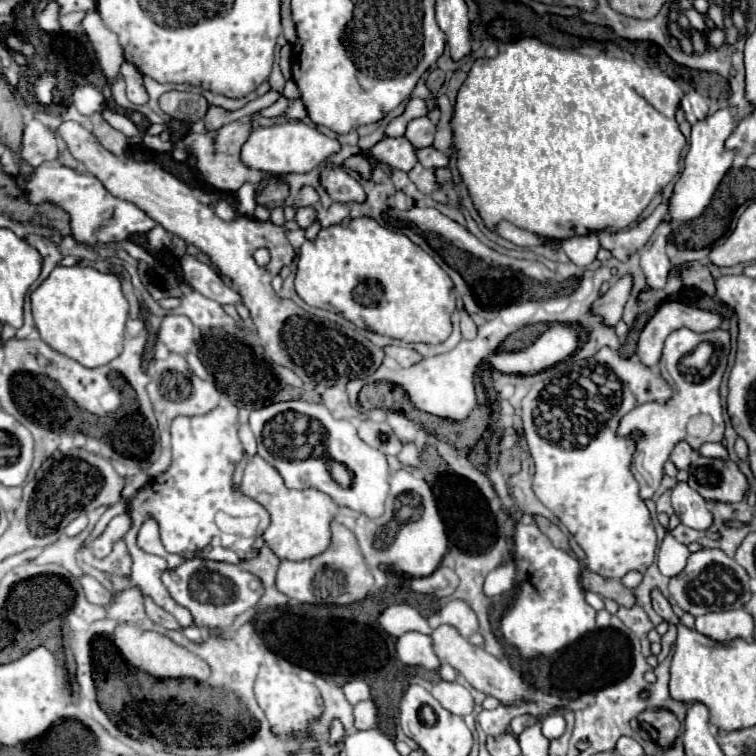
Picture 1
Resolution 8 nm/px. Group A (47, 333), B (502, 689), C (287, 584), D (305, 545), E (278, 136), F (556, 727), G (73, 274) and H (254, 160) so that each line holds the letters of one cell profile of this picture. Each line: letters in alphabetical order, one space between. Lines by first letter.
A G
B
C
D
E H
F

